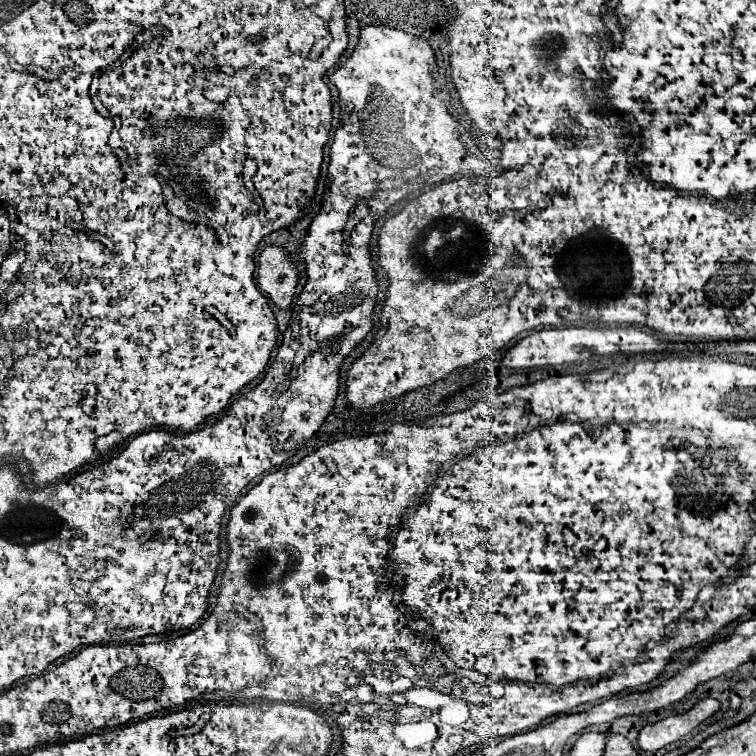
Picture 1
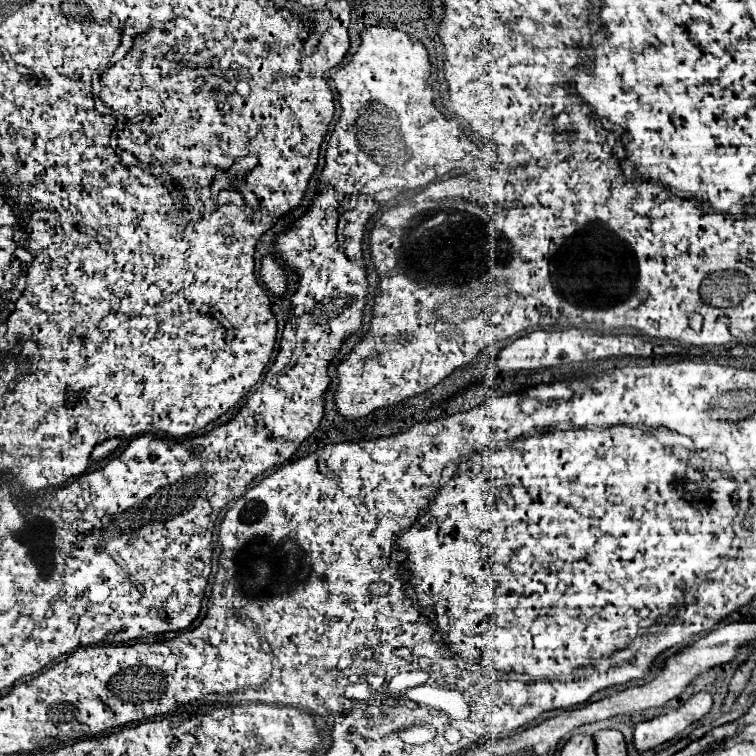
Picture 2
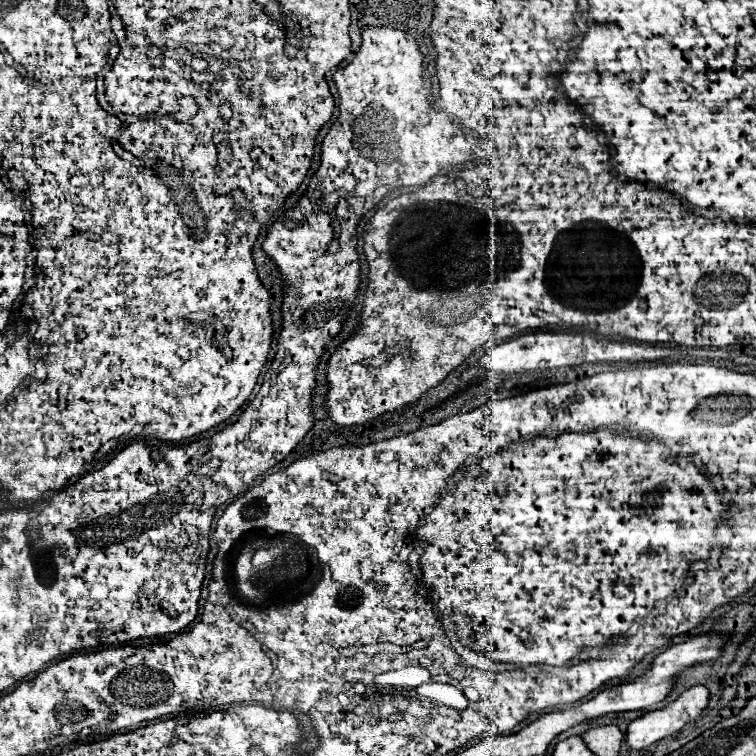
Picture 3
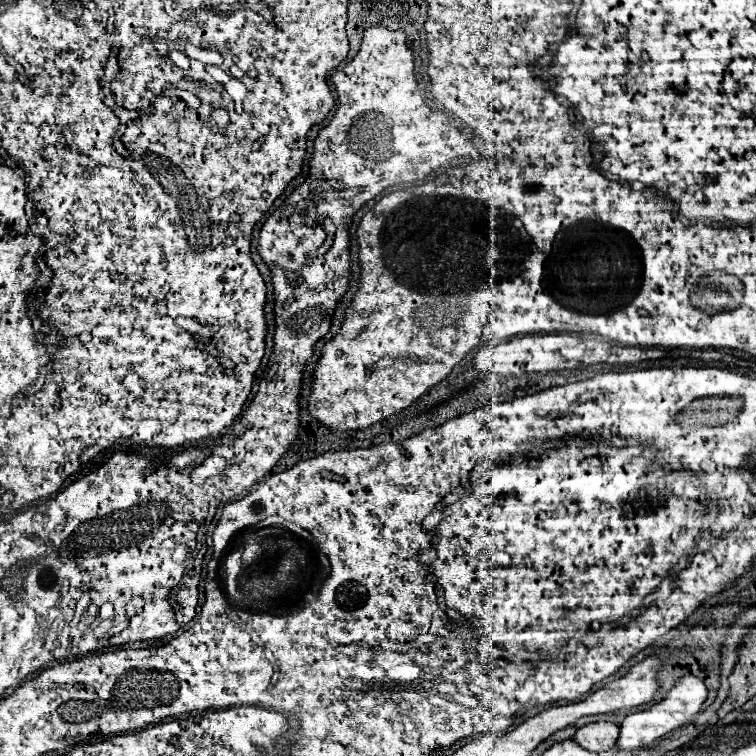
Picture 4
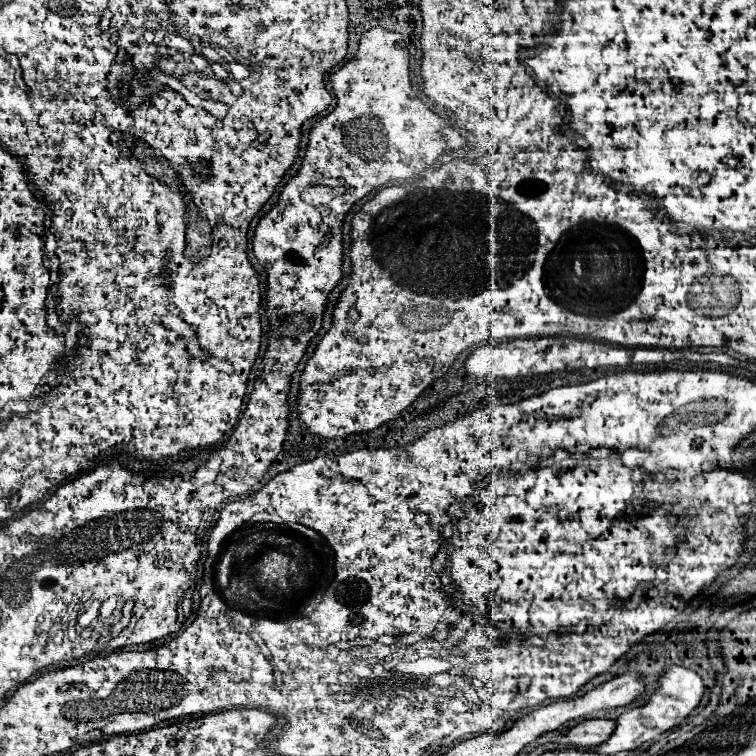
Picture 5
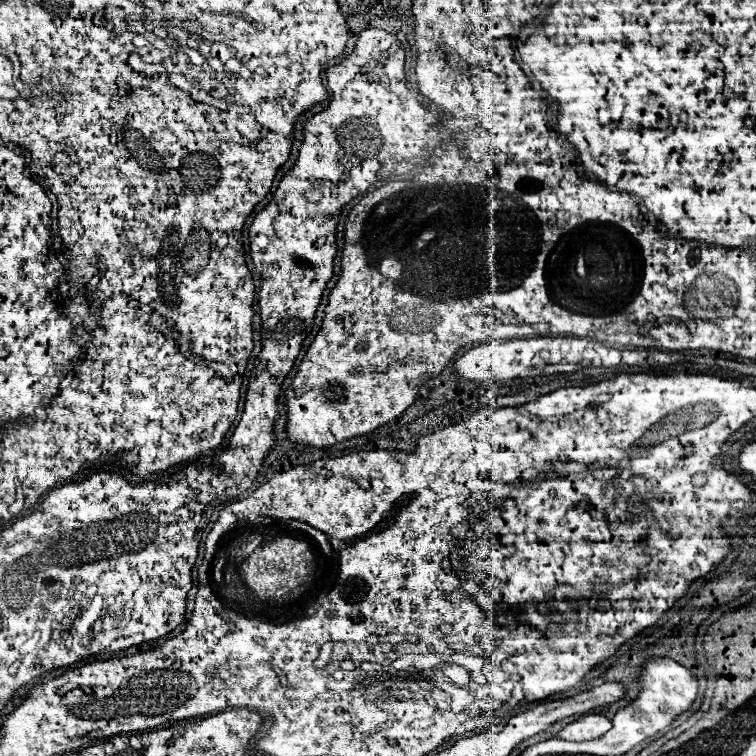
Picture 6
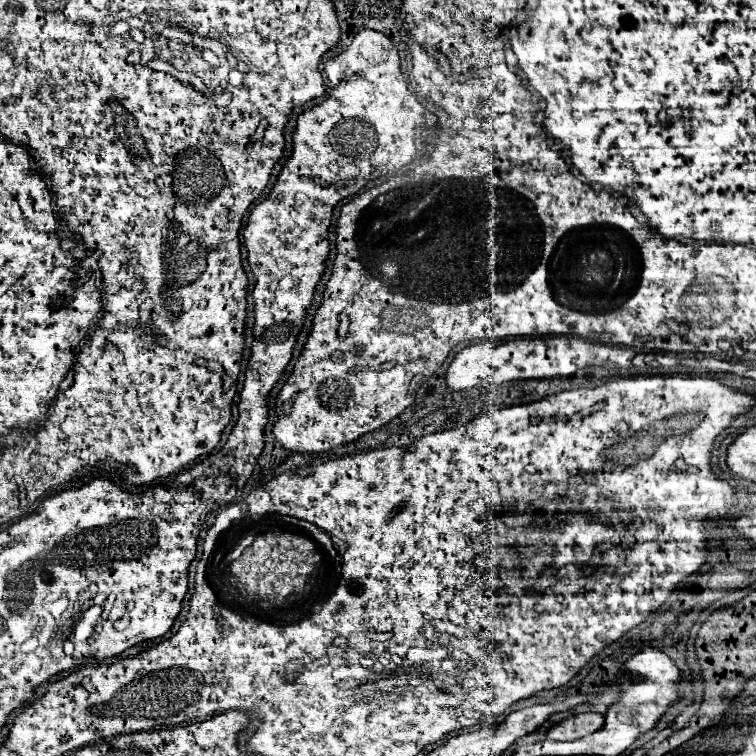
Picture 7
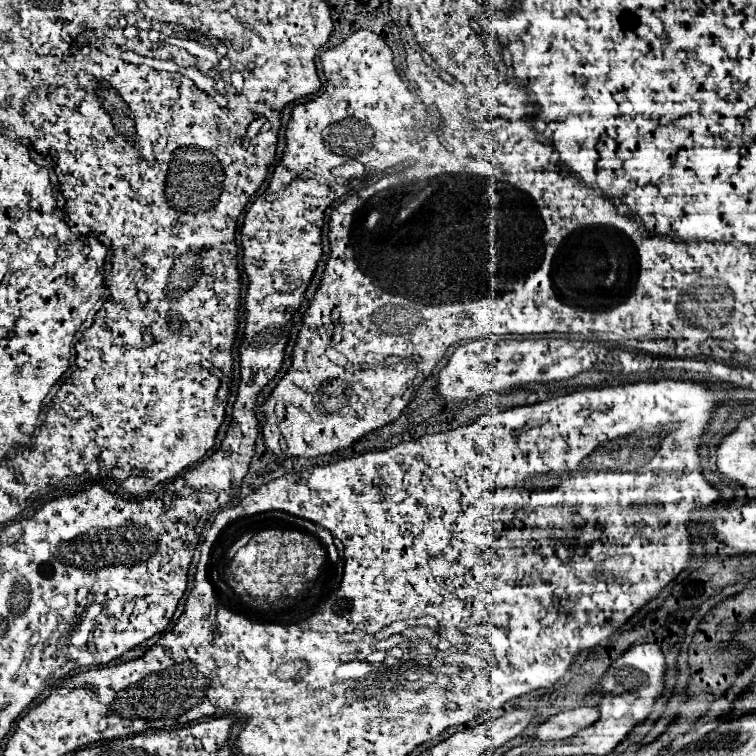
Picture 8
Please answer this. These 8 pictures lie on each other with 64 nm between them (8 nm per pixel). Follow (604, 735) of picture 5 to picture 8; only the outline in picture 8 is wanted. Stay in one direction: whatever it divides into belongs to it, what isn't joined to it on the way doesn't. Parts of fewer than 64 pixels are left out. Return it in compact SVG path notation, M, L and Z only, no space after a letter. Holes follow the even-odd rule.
M574 708L568 712L562 712L558 716L552 716L548 722L538 724L536 728L536 740L564 740L580 732L582 728L592 726L598 720L596 708Z

